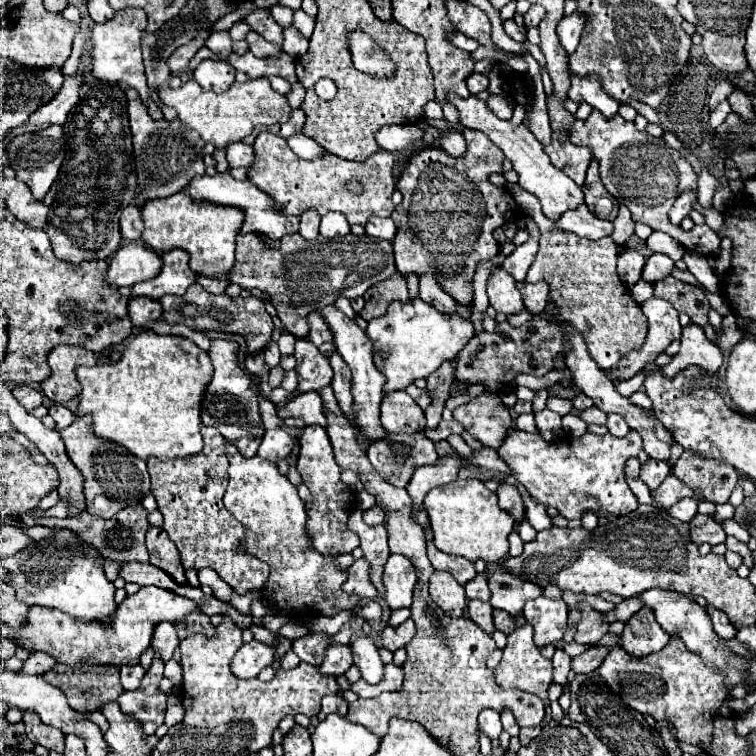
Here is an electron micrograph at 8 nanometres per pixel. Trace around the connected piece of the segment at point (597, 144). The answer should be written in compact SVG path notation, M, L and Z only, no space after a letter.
M591 112L587 120L575 120L571 126L569 140L579 146L587 146L593 152L593 158L599 162L601 180L607 192L619 202L625 204L631 212L633 222L649 224L653 230L661 230L675 238L683 248L699 254L717 254L721 238L707 226L695 226L691 232L681 230L679 226L669 224L667 212L677 200L677 196L687 190L685 186L695 184L697 190L697 174L691 164L673 148L665 144L663 138L653 138L647 132L635 128L635 122L623 120L619 114L605 118L601 112Z

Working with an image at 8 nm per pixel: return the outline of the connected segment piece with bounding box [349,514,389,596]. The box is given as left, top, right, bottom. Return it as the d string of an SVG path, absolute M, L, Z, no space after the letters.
M353 514L349 520L349 528L353 528L359 538L361 538L361 548L365 552L365 558L373 564L373 574L371 580L375 584L375 588L381 592L381 596L385 594L385 590L381 588L381 572L385 566L385 560L389 558L389 546L387 546L387 530L383 526L367 526L361 520L361 514Z

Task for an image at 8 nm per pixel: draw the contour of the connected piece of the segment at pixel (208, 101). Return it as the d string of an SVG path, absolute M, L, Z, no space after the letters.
M267 78L249 80L245 84L235 82L227 92L215 94L201 88L195 80L185 82L181 88L159 88L159 100L165 106L173 106L189 128L197 130L205 142L213 142L215 148L225 148L231 142L239 142L249 136L257 126L271 126L287 122L291 116L291 106L285 96L277 94L271 88Z

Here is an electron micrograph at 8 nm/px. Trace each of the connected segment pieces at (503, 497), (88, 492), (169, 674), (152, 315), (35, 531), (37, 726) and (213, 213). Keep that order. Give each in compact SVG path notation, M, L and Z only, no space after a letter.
M499 484L497 496L499 496L499 506L503 510L507 510L515 518L515 522L521 522L521 518L523 518L523 500L521 500L521 494L517 492L517 488L511 486L511 484Z
M91 416L75 418L75 422L69 428L65 428L65 432L61 432L61 438L67 456L85 478L85 502L89 514L109 518L117 514L121 508L141 502L143 496L149 492L149 472L145 460L133 456L121 444L95 436Z
M171 659L164 664L164 677L170 679L174 686L179 686L182 683L182 668L180 664Z
M135 296L129 300L129 318L135 326L147 328L161 318L161 302L149 300L147 296Z
M34 526L24 530L25 534L36 542L51 538L53 536L53 529L43 526Z
M23 712L23 724L25 724L25 736L33 742L33 744L41 744L49 750L55 752L63 752L63 734L51 726L45 726L41 722L41 718L37 718L35 712Z
M179 192L159 200L147 200L141 208L141 218L145 224L143 242L149 244L155 252L183 248L191 254L189 264L193 266L193 272L209 278L229 280L227 272L235 262L235 236L245 220L241 208L193 200L185 192Z

